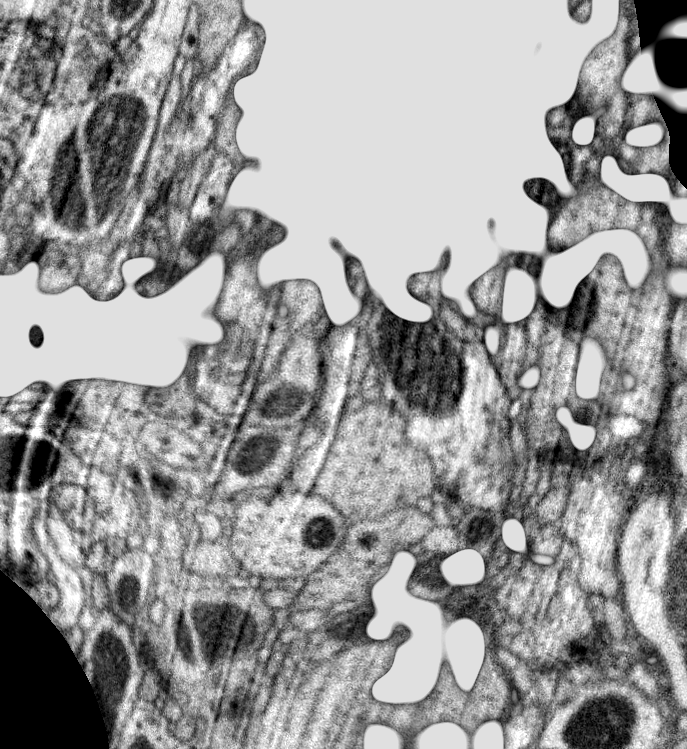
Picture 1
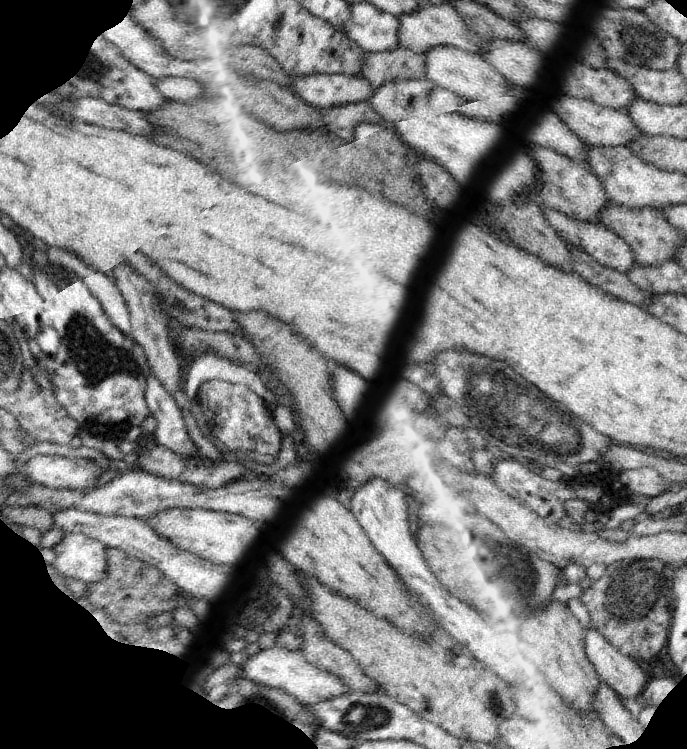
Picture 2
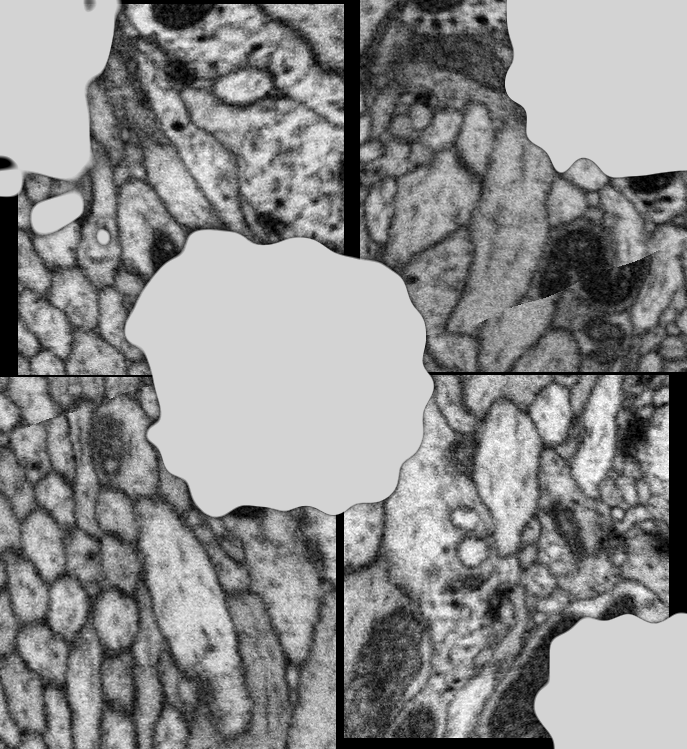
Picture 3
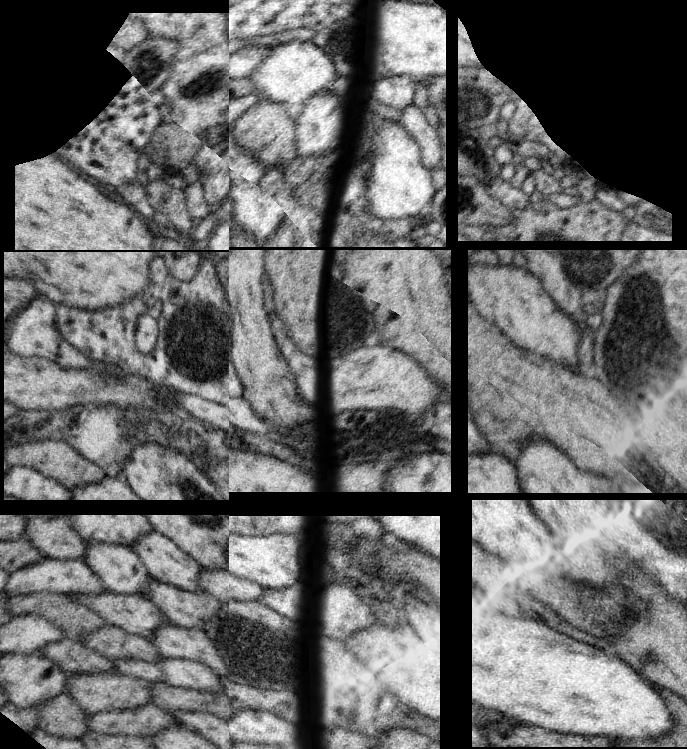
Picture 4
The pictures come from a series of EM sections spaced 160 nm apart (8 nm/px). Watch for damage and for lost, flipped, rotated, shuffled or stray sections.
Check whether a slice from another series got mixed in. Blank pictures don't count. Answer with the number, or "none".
1

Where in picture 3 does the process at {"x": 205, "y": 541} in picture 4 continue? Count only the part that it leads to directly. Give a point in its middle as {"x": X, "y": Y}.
{"x": 154, "y": 244}

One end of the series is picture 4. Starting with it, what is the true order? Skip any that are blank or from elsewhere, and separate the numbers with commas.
4, 3, 2

